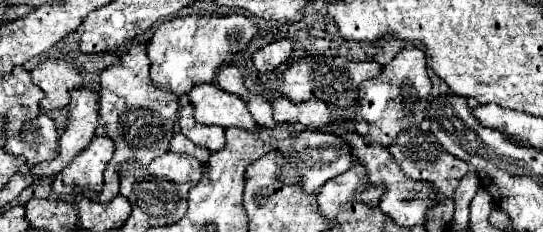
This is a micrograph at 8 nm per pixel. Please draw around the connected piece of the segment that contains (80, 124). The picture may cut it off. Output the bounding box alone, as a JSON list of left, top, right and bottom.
[22,88,98,180]

